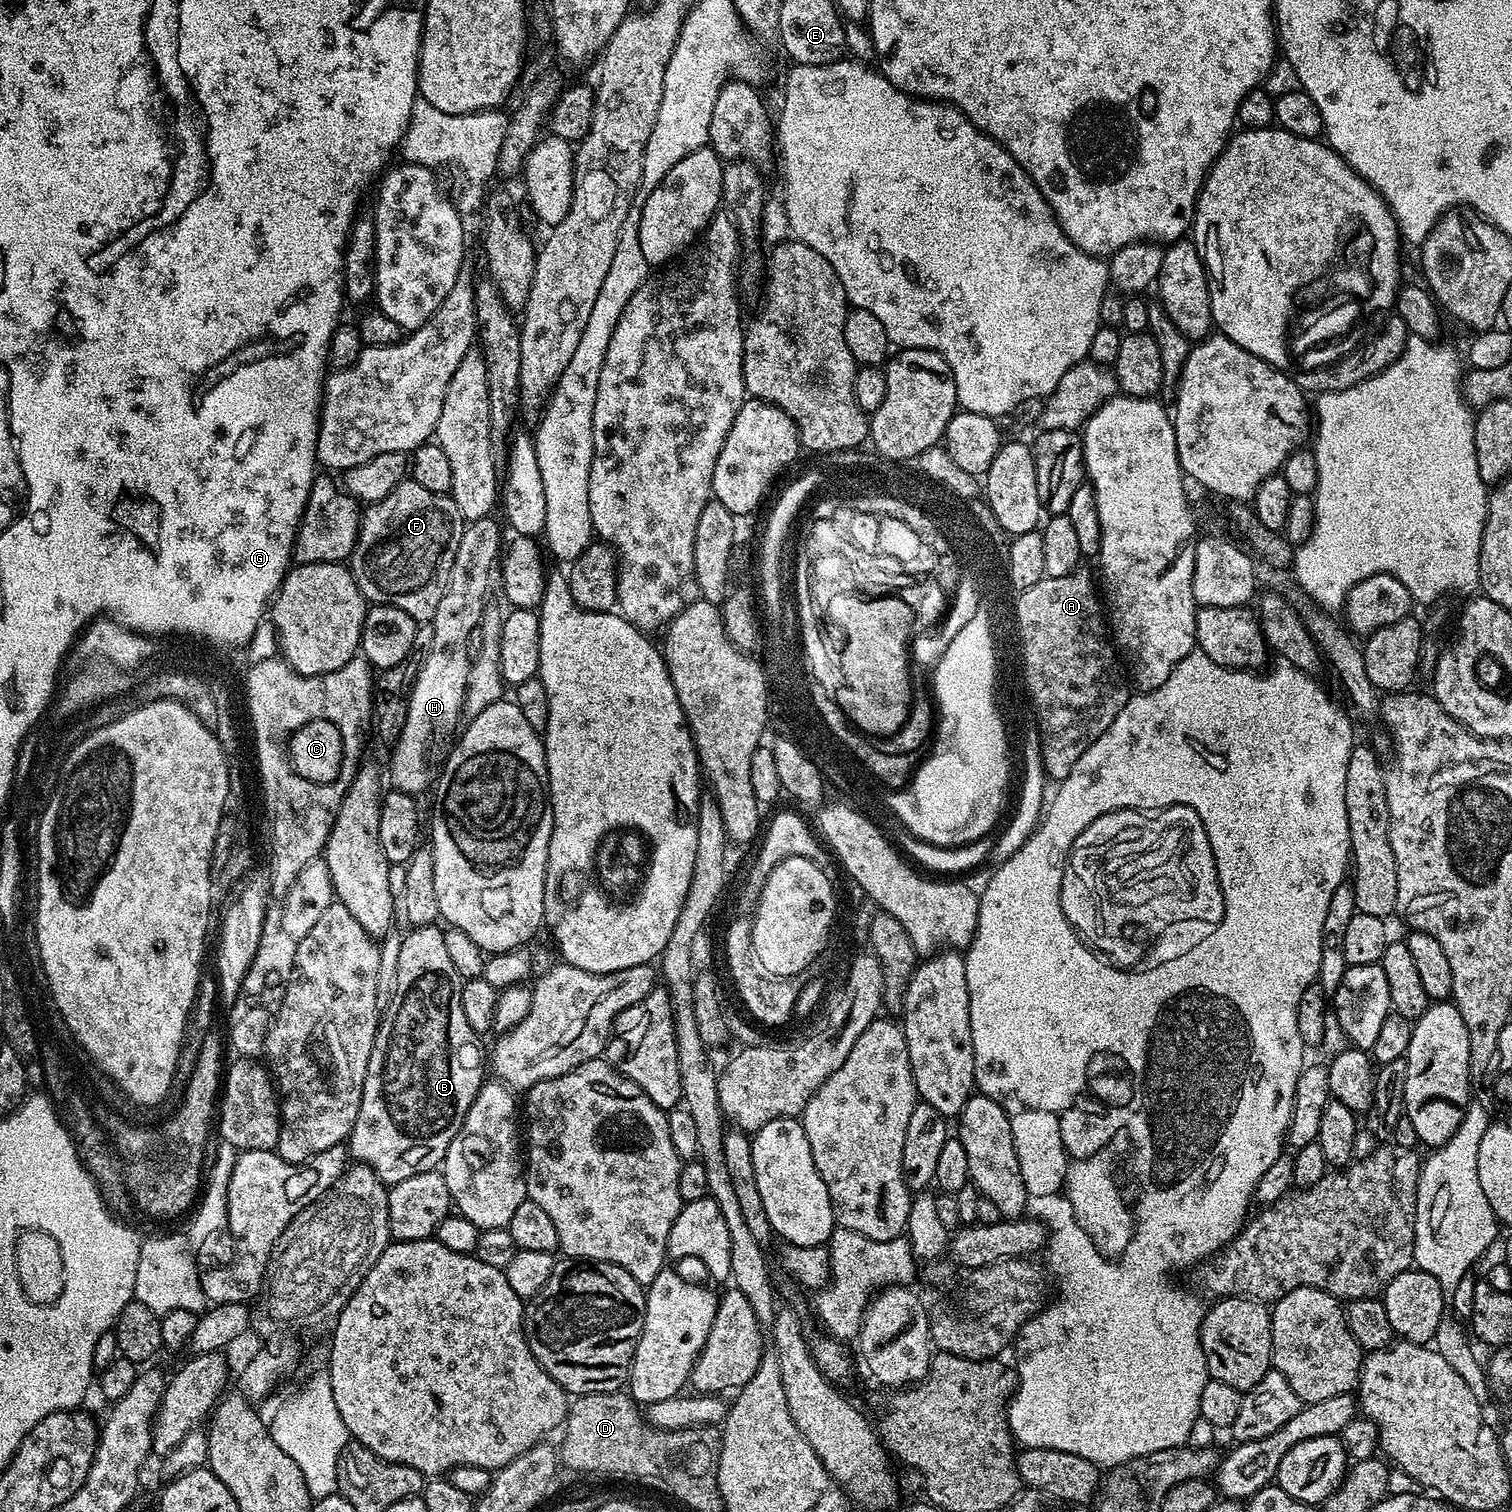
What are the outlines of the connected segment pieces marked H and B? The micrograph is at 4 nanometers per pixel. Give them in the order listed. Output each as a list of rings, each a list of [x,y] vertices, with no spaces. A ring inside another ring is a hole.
[[[484,516],[469,521],[465,525],[461,541],[458,542],[446,594],[442,594],[442,602],[438,602],[438,610],[430,622],[432,644],[426,650],[425,656],[428,657],[417,670],[416,681],[411,681],[406,722],[394,741],[396,749],[392,752],[393,789],[413,794],[421,794],[427,788],[429,791],[434,780],[434,768],[432,772],[428,765],[432,760],[432,751],[443,742],[444,736],[457,731],[456,723],[462,720],[470,663],[468,639],[484,619],[484,599],[492,588],[492,580],[494,584],[494,567],[504,546],[504,537],[502,538],[500,526],[495,520],[495,517]]]
[[[427,924],[424,928],[412,928],[409,933],[409,936],[405,935],[402,939],[402,950],[398,950],[398,986],[392,996],[392,1001],[389,1002],[387,1008],[383,1009],[380,1027],[376,1030],[376,1041],[372,1047],[371,1062],[368,1064],[366,1078],[362,1086],[362,1102],[358,1106],[358,1118],[346,1141],[351,1159],[369,1164],[385,1186],[402,1182],[402,1178],[410,1178],[414,1174],[431,1172],[441,1167],[451,1140],[463,1126],[467,1111],[470,1110],[475,1096],[478,1095],[481,1085],[486,1080],[486,1075],[480,1069],[483,1064],[485,1067],[486,1052],[485,1049],[484,1052],[480,1049],[481,1037],[472,1029],[470,1022],[466,1022],[466,1013],[462,1010],[462,994],[460,993],[462,977],[458,974],[458,970],[454,970],[454,966],[450,962],[443,931],[436,924]]]

